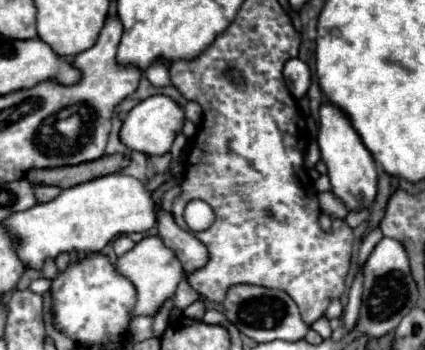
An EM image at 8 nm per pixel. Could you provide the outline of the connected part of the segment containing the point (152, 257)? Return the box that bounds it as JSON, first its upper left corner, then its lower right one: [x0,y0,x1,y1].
[114,236,184,316]

